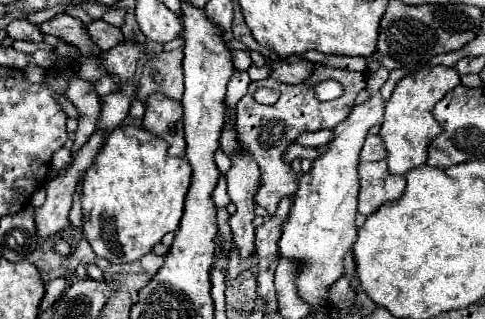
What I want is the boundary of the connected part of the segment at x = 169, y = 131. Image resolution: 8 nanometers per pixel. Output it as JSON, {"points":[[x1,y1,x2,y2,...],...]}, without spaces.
{"points":[[150,94,146,100,146,114,142,118,142,126,170,144,170,154,184,158,186,142,184,142,184,124,182,124,182,104,166,98,166,94]]}

